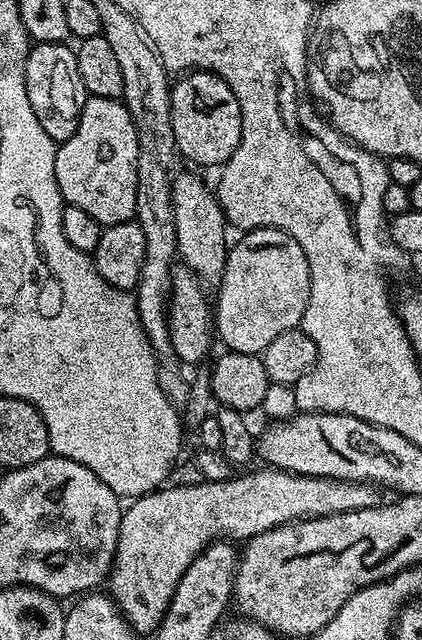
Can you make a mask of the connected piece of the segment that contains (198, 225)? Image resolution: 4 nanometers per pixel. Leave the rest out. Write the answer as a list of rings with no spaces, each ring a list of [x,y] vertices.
[[[177,173],[172,179],[174,224],[178,228],[176,253],[183,265],[190,267],[205,287],[219,287],[230,249],[224,209],[220,206],[211,185],[207,186],[196,174]]]

